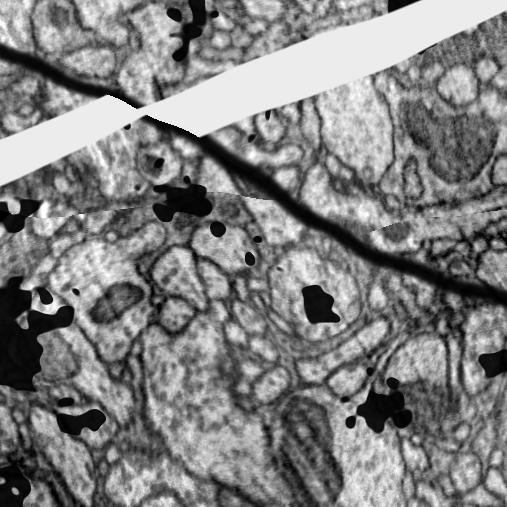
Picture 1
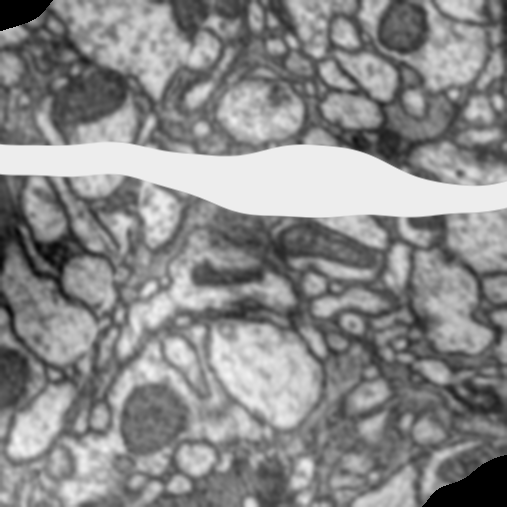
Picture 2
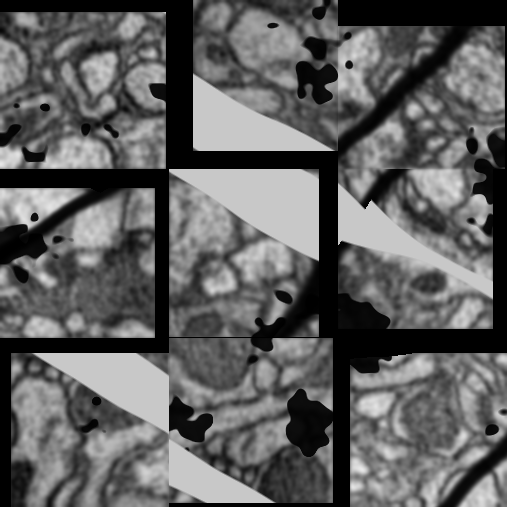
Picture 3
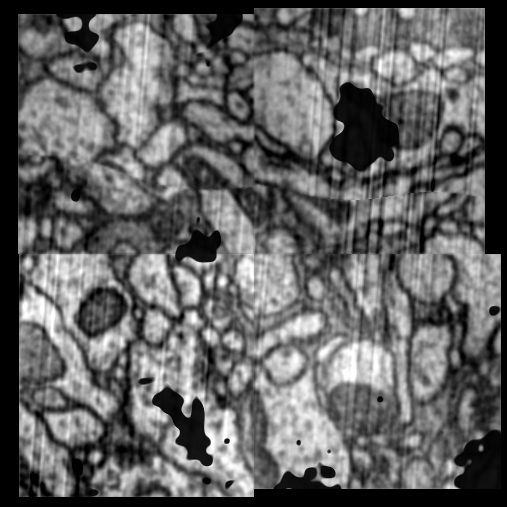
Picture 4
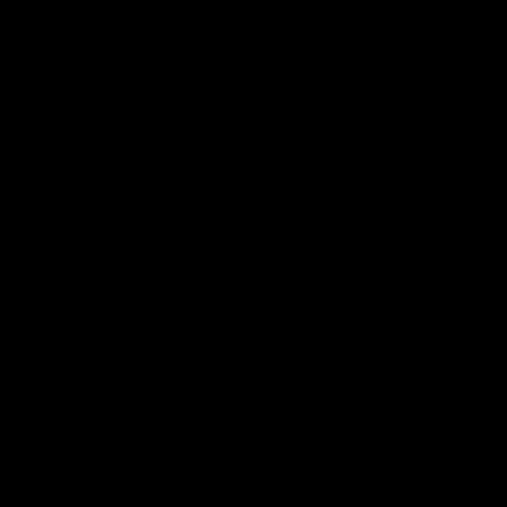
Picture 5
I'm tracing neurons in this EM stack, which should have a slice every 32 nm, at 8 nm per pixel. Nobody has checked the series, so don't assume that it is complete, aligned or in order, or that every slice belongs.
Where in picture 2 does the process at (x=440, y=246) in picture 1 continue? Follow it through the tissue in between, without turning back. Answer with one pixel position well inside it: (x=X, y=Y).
(x=149, y=288)

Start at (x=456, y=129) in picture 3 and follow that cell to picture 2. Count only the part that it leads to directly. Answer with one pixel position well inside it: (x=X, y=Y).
(x=276, y=47)

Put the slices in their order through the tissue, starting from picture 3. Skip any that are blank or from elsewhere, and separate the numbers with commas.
3, 1, 4, 2

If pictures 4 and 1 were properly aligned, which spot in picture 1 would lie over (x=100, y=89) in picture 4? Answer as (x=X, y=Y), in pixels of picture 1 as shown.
(x=115, y=76)

